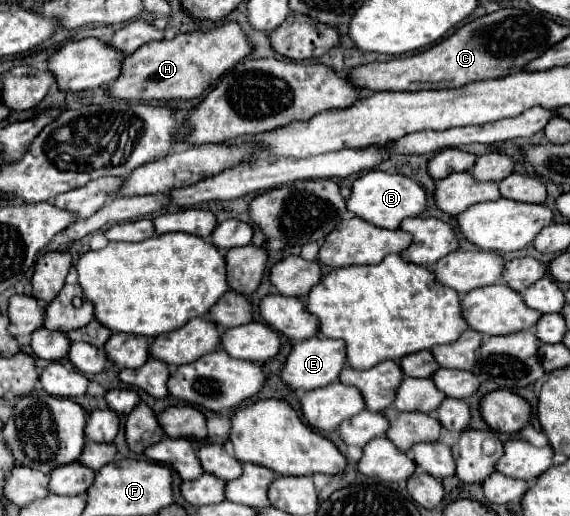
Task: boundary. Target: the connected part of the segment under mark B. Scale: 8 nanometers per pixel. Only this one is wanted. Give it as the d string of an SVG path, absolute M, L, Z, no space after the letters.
M367 171L353 183L353 193L347 201L347 209L365 221L383 227L383 229L399 229L401 221L407 217L417 217L427 207L427 193L423 185L415 179L405 177L401 173L385 173L385 171Z

